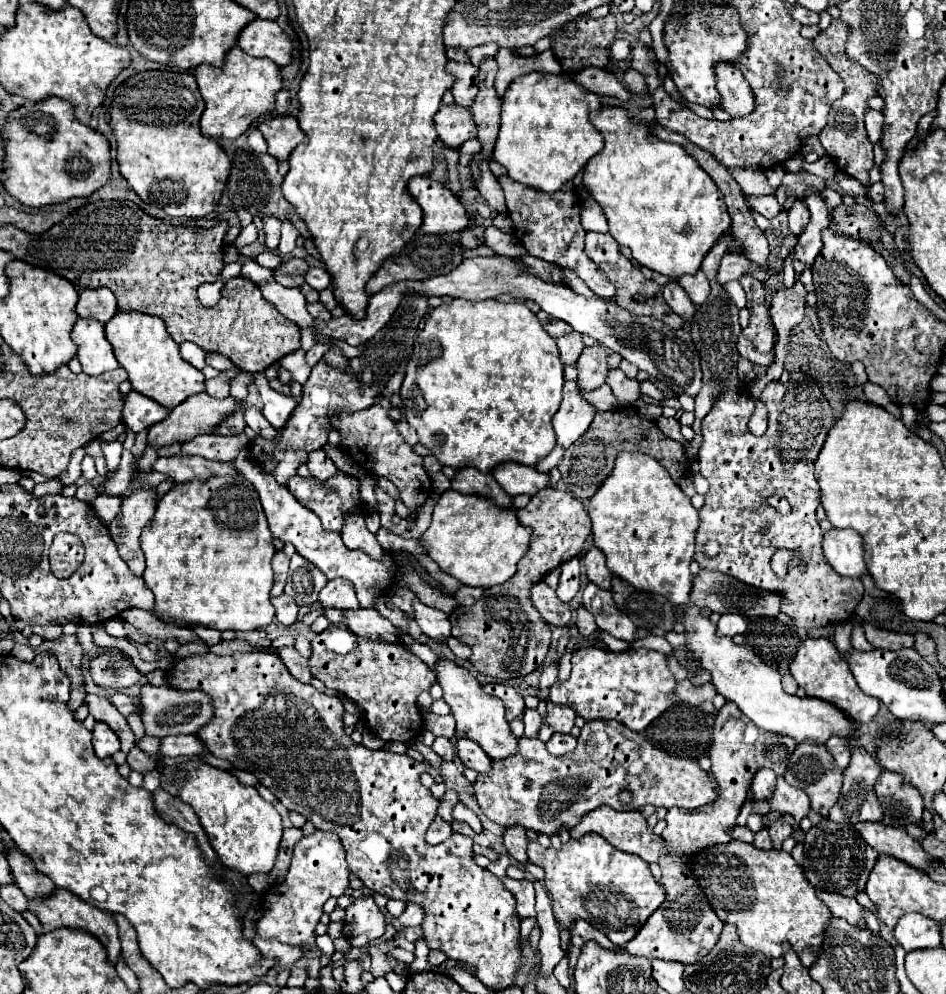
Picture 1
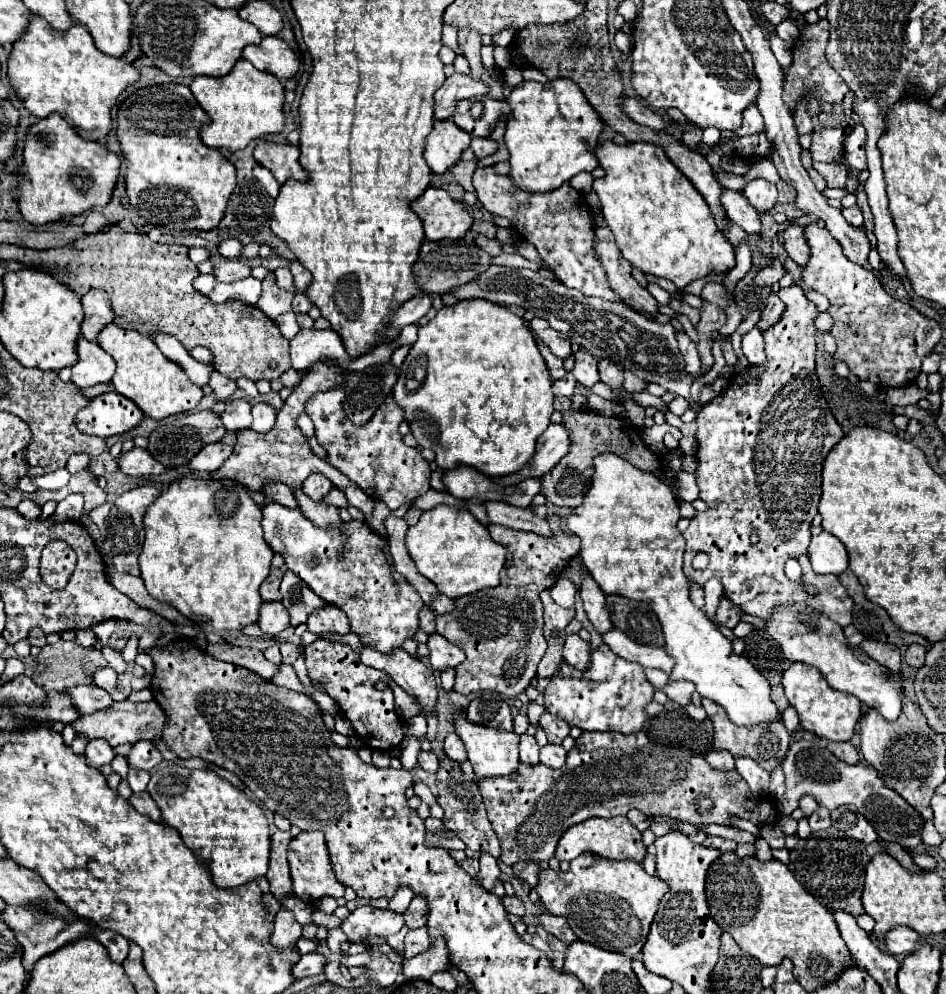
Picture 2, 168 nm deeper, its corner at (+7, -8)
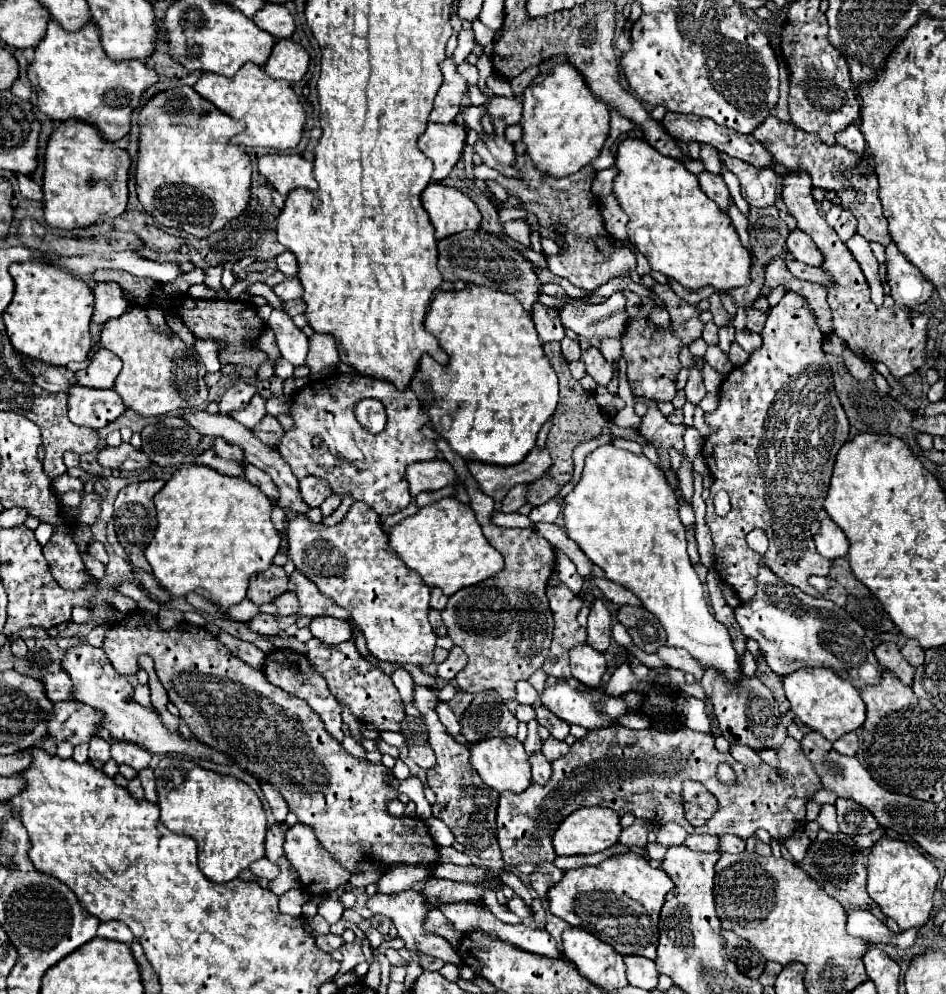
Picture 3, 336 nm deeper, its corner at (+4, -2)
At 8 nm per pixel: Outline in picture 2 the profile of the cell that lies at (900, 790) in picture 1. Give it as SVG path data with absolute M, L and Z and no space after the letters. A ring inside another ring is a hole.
M798 740L790 746L782 762L782 770L786 778L786 792L776 802L780 814L792 814L802 796L816 798L818 806L824 806L828 810L834 810L842 804L856 804L858 812L870 820L882 840L900 844L902 848L914 848L916 844L920 844L920 832L924 826L922 816L902 796L898 796L898 792L888 788L872 766L848 766L834 758L822 744Z

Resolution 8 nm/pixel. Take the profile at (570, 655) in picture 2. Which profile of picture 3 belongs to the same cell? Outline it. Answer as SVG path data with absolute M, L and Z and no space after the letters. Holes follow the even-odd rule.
M587 644L575 646L571 650L571 674L583 686L597 688L597 684L601 684L601 676L605 674L605 670L607 670L605 654L599 654Z

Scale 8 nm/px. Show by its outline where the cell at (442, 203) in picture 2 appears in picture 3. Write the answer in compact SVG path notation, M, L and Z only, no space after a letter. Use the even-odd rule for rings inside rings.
M431 182L421 194L421 204L431 218L437 240L443 240L445 236L457 234L461 230L479 228L479 208L469 196L455 188Z

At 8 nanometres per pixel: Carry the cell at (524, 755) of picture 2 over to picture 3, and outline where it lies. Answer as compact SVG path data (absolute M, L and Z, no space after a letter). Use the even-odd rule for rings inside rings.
M541 752L539 754L533 754L529 758L529 762L531 762L531 768L533 768L533 782L547 784L551 780L551 774L553 774L551 762Z

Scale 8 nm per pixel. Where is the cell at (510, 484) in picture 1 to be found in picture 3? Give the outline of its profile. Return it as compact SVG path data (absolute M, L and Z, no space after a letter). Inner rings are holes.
M425 460L411 464L405 472L407 482L409 482L409 492L411 496L417 496L419 492L429 492L429 490L439 490L443 486L455 484L455 470L447 460Z

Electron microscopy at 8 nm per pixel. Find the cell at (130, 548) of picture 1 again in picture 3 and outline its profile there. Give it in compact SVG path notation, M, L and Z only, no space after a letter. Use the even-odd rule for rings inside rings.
M149 480L125 486L115 500L115 532L129 554L143 552L157 528L157 510L153 496L161 490L163 480Z

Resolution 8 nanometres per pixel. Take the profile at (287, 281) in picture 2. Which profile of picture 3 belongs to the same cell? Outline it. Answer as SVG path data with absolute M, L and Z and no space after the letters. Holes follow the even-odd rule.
M289 278L277 286L273 286L273 292L281 298L281 300L295 300L303 294L303 288L301 288L301 282L297 278Z

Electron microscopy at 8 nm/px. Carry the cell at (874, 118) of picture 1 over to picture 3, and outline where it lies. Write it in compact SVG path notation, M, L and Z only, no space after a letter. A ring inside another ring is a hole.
M851 124L843 132L839 132L837 138L835 138L835 142L839 146L845 146L847 150L853 150L853 152L859 152L859 154L865 150L865 138L863 138L861 130L855 124Z

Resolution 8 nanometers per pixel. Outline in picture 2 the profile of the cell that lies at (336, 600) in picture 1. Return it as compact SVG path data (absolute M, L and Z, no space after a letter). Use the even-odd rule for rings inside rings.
M324 606L322 610L314 610L308 618L308 630L322 634L322 632L338 632L338 634L348 634L350 632L350 622L346 614L342 614L336 606Z

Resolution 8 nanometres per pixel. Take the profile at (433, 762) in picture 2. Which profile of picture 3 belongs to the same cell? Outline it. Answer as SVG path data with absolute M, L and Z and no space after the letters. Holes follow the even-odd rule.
M409 744L409 758L425 770L435 766L435 754L431 748L427 748L427 744Z

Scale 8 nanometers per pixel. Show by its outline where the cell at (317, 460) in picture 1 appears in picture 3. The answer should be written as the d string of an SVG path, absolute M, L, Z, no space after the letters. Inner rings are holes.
M315 476L301 478L299 488L301 488L301 500L305 500L305 504L309 504L309 508L319 508L323 504L323 500L331 496L329 484L325 484L325 480L315 478Z

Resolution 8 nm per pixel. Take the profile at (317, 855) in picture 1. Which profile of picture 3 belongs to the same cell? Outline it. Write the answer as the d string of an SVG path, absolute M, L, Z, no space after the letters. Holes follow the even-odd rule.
M301 822L291 826L285 834L285 856L293 864L293 868L297 868L299 880L309 894L327 894L347 884L351 878L351 872L345 872L345 868L341 868L341 864L337 864L337 860L333 860L333 856L329 856L329 852L321 846L321 842L315 838L313 828Z

